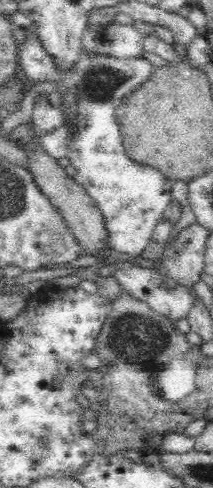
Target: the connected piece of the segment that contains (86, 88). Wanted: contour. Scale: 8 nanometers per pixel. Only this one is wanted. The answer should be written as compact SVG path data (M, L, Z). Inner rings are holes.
M28 29L18 48L19 73L23 80L33 84L51 82L61 98L63 126L40 135L40 146L51 157L69 158L77 172L74 180L83 186L102 214L108 247L129 255L140 255L151 242L154 227L163 218L165 207L172 198L174 182L152 166L127 156L115 112L121 98L151 74L153 64L143 56L117 58L95 52L90 47L80 48L75 62L65 69L57 65L55 57L47 53L43 45L37 32Z

